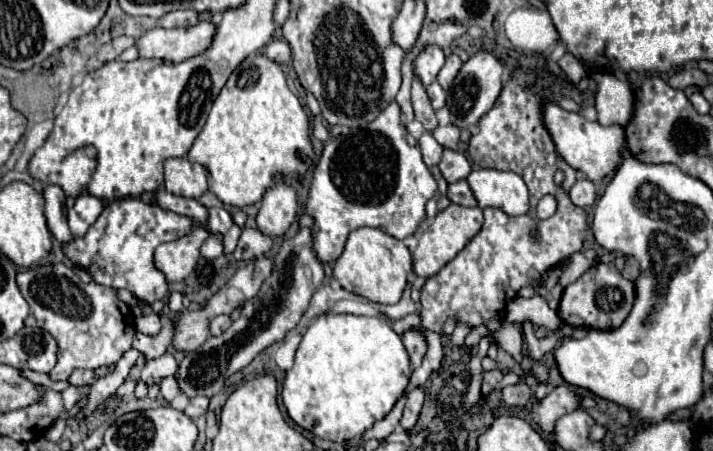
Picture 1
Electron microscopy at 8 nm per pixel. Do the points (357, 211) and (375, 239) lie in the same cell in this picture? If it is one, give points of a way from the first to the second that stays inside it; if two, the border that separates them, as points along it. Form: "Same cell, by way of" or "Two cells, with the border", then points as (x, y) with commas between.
Two cells, with the border (331, 264), (342, 255), (348, 236), (358, 228), (379, 228), (386, 232), (386, 234), (404, 241)

